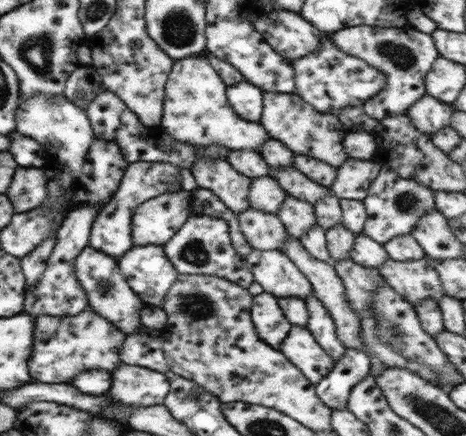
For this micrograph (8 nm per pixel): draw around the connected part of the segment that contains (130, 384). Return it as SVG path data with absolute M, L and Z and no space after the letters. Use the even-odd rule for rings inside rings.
M121 362L115 370L112 370L111 389L107 392L107 396L115 404L137 408L161 405L169 390L171 390L169 381L162 372Z

